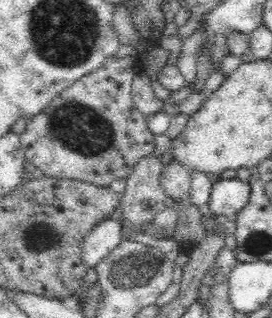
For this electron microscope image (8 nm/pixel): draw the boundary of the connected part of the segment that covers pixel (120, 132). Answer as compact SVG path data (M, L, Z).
M109 57L95 71L80 77L47 107L26 120L20 142L26 161L37 167L37 173L56 178L67 178L109 186L115 179L127 178L144 157L153 154L155 134L147 128L147 117L139 112L131 97L132 79L141 68L140 57Z

